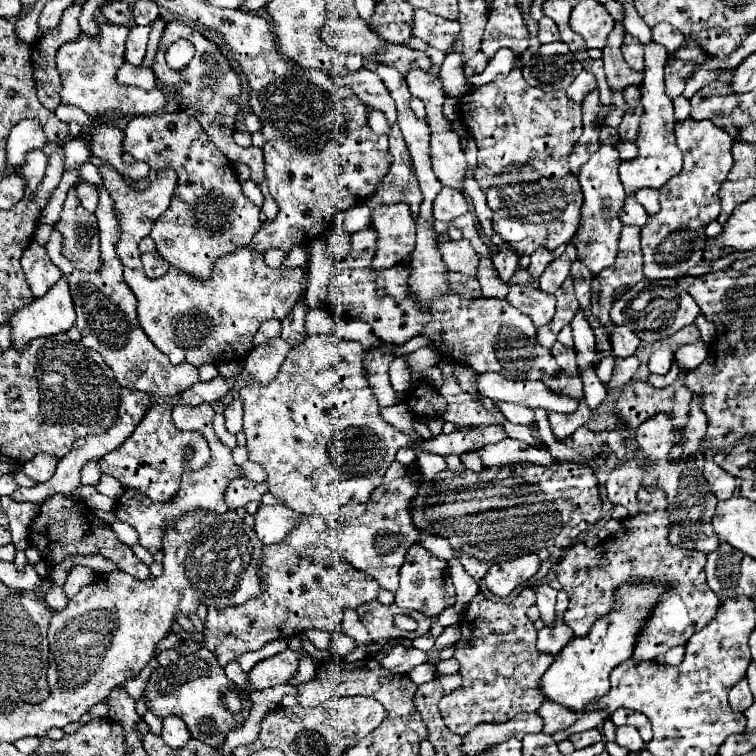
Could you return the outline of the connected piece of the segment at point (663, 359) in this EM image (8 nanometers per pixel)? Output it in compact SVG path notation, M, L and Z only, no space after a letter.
M665 346L665 348L657 350L655 356L651 356L651 360L649 360L649 372L653 372L653 374L667 374L669 368L671 368L673 352L675 352L675 348L671 348L671 346Z

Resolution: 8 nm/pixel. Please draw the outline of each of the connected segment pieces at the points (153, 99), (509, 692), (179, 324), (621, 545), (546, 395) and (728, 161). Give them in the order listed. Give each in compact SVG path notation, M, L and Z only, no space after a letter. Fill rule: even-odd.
M97 22L99 34L89 36L81 32L81 36L57 50L57 70L61 76L61 104L71 104L93 118L105 116L109 112L119 114L119 118L131 116L151 116L161 114L167 104L169 90L165 86L155 86L153 90L143 90L137 86L123 86L117 82L117 70L125 60L125 40L129 36L127 26Z
M523 588L509 604L497 604L477 594L461 618L461 638L455 644L455 656L461 664L463 684L439 702L439 712L447 728L465 736L477 724L503 724L521 712L537 712L543 694L537 690L539 678L555 660L535 648L537 630L527 618L527 608L535 604L535 588Z
M103 162L99 166L99 170L103 176L103 186L109 190L111 198L115 200L115 210L119 212L119 218L121 218L121 222L119 222L121 238L117 242L117 254L123 264L125 282L137 296L139 324L145 330L145 334L149 336L149 340L171 360L171 364L189 362L193 366L201 366L205 362L219 364L219 362L229 362L229 360L243 360L253 350L251 340L253 340L255 332L259 330L259 326L269 318L283 320L293 310L297 298L303 296L303 292L309 284L309 276L307 276L305 268L269 268L265 264L265 254L253 250L251 246L239 248L237 252L217 260L213 278L207 282L195 280L189 274L181 272L179 268L169 268L169 272L157 280L147 278L143 272L143 264L141 264L139 240L149 236L155 220L169 208L169 202L171 202L175 184L177 184L177 174L173 172L173 168L163 168L157 172L157 178L151 182L151 186L145 192L137 194L131 188L127 188L127 184L123 182L117 168L109 166L109 162Z
M655 486L641 488L637 492L637 500L639 514L621 521L619 530L599 542L595 548L587 548L583 542L575 542L567 550L565 558L555 566L555 574L569 594L569 606L563 620L577 638L585 636L597 618L613 610L615 588L619 584L651 578L661 582L665 592L661 592L659 602L643 622L643 630L631 656L633 660L659 660L667 650L685 644L695 632L699 632L715 618L719 598L705 580L705 554L697 550L673 548L667 542L669 518L665 512L665 492Z
M479 374L477 388L481 396L487 396L491 400L505 400L505 402L517 402L531 410L555 410L563 414L573 414L579 406L577 398L571 396L559 396L557 392L549 392L543 382L517 382L507 380L501 374Z
M681 120L675 124L675 136L677 136L677 146L679 150L683 150L683 170L673 176L673 180L669 180L669 184L665 184L665 188L659 188L659 212L649 216L647 224L641 228L641 248L643 248L643 272L647 278L677 278L681 274L685 274L689 268L697 266L703 260L703 252L705 252L705 226L715 220L719 216L719 190L721 184L725 182L731 166L733 166L733 156L731 156L731 146L733 146L733 138L727 136L727 132L723 128L717 128L711 124L711 120Z

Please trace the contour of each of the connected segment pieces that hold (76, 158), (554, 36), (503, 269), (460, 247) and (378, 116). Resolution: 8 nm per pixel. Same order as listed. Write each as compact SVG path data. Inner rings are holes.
M79 136L79 138L71 138L63 144L63 152L65 152L65 170L81 166L83 162L89 160L89 150L87 150L87 138Z
M543 16L539 20L539 42L547 44L547 42L555 42L555 40L559 40L557 24L553 24L553 20L549 20L547 16Z
M501 248L501 250L493 256L493 264L495 264L501 280L505 280L505 282L511 280L513 272L515 272L515 268L517 268L517 264L519 264L519 258L521 258L521 254L513 252L513 248Z
M449 240L447 244L439 244L439 250L441 250L441 256L443 256L447 270L465 272L465 274L471 274L471 276L477 274L479 256L467 240L459 240L459 242Z
M367 108L367 122L377 134L387 134L389 132L389 124L387 124L385 116L375 108Z

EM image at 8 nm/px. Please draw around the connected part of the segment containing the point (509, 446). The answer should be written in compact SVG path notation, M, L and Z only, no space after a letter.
M503 438L497 444L483 444L473 452L477 452L477 456L485 466L505 466L513 462L529 462L541 466L555 464L555 458L551 454L543 454L543 450L539 450L537 446L529 446L513 438Z

